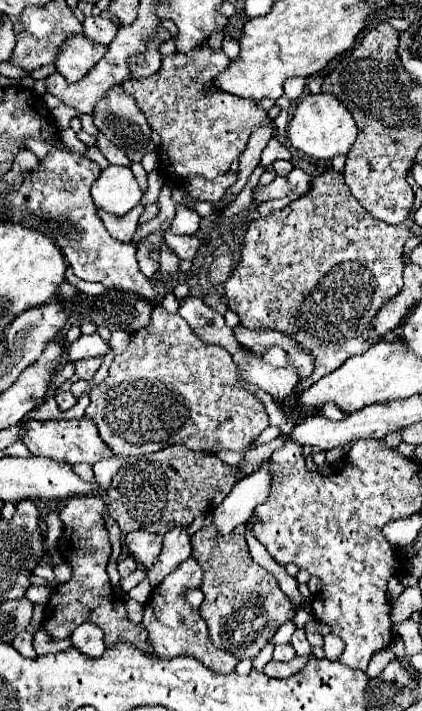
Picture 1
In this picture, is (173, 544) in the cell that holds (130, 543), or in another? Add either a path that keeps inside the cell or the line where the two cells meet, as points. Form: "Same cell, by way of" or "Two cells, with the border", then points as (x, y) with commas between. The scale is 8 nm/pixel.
Two cells, with the border (147, 571), (151, 570), (158, 563), (158, 558), (160, 557), (160, 552), (162, 551), (164, 545), (164, 535)

